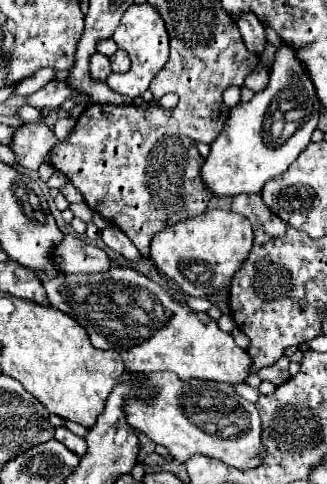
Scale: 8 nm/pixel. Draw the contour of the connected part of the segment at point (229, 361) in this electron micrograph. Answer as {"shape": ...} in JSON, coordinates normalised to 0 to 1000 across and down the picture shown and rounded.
{"shape":[[[343,541],[343,558],[324,566],[220,566],[220,570],[177,570],[177,574],[141,574],[122,566],[122,579],[141,595],[153,628],[214,649],[239,669],[251,669],[294,719],[312,723],[349,723],[373,736],[391,769],[495,769],[520,764],[550,777],[550,785],[654,785],[685,789],[703,798],[752,789],[771,764],[771,740],[758,740],[752,723],[722,715],[709,690],[679,686],[661,674],[661,661],[648,661],[630,645],[593,645],[563,624],[532,620],[508,599],[495,599],[477,583],[459,574],[422,566],[410,554],[367,550]]]}

